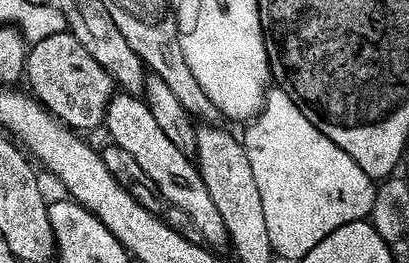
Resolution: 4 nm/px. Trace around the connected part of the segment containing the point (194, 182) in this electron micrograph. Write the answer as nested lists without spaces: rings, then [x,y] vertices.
[[[133,94],[114,95],[105,108],[103,128],[104,131],[109,131],[108,139],[112,143],[123,146],[123,150],[127,150],[127,154],[131,154],[131,158],[135,158],[135,162],[143,166],[152,187],[161,192],[166,205],[186,211],[191,216],[202,237],[206,241],[210,240],[210,245],[226,239],[225,223],[221,221],[215,202],[209,197],[207,186],[197,174],[196,163],[181,152],[179,146],[175,146],[175,142],[171,142],[171,138],[163,134],[163,130],[159,130],[144,99]]]

